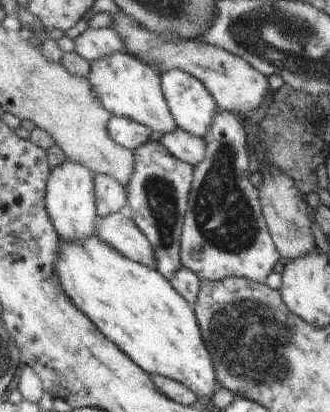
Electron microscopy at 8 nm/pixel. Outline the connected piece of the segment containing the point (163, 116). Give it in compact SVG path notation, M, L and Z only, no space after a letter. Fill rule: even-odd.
M128 51L112 52L93 61L86 79L95 89L104 109L112 115L129 117L152 131L162 131L164 134L178 128L163 96L161 74Z

